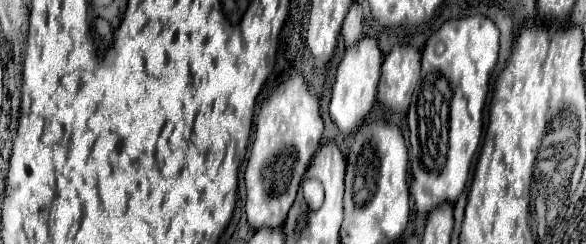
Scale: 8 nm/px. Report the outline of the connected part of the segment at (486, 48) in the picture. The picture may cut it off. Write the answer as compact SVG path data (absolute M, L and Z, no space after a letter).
M468 16L462 20L448 20L438 32L434 32L422 52L422 86L408 110L410 126L410 194L414 196L416 210L428 214L444 202L454 204L462 194L472 158L478 150L484 124L484 106L490 90L490 76L498 62L498 28L486 16Z

